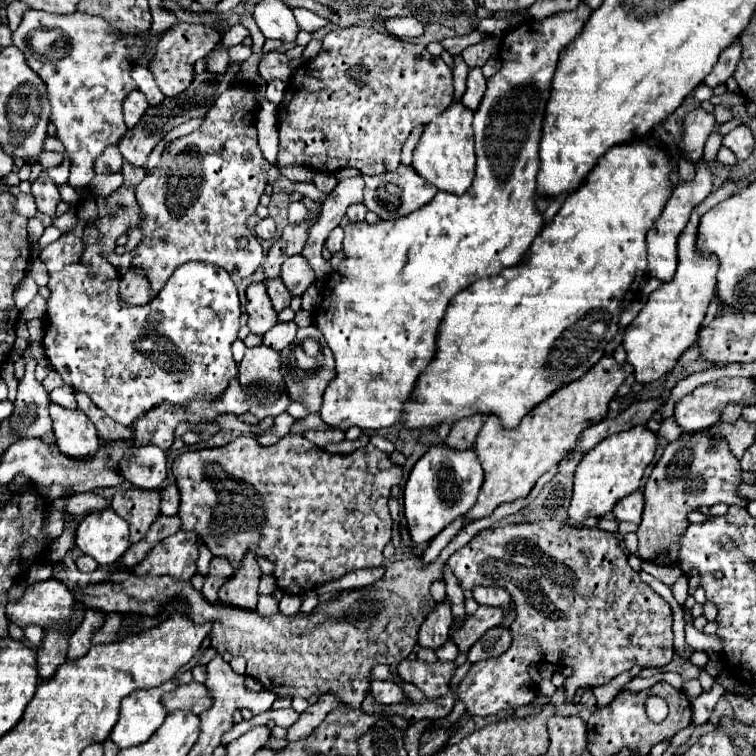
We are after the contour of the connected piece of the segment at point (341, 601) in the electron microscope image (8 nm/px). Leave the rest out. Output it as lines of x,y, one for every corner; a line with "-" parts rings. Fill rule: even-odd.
444,554
428,566
418,558
392,562
386,566
386,572
378,582
364,588
342,590
328,602
320,602
310,614
298,612
296,616
280,612
260,616
256,610
210,604
190,582
174,576
134,576
128,572
116,574
112,582
72,588
72,592
88,608
104,612
142,612
150,616
156,616
168,598
182,596
190,604
188,614
192,614
196,622
214,622
210,632
212,646
220,654
228,650
234,656
244,656
248,662
246,674
256,678
266,690
290,698
336,694
348,706
358,708
370,688
370,668
376,664
400,662
400,658
406,658
412,652
418,640
418,628
434,608
428,588
432,580
440,578
444,562

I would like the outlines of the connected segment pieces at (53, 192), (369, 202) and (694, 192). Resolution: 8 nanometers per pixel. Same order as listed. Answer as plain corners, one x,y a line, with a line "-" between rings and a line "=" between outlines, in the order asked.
40,172
40,176
32,182
32,196
36,198
36,206
42,214
46,216
54,216
60,198
58,186
50,180
50,176
46,172
=
400,164
398,170
394,170
394,172
366,176
364,180
366,180
364,206
370,212
376,212
382,220
396,220
396,218
412,214
420,206
428,204
432,200
432,196
438,192
436,186
432,186
430,182
426,182
422,176
418,176
412,166
404,166
404,164
=
696,168
696,178
692,182
680,182
676,186
676,190
672,192
670,200
666,202
662,214
658,216
658,220
654,222
654,226
648,230
646,234
646,248
648,248
648,272
656,278
660,278
662,282
672,280
674,270
676,270
676,238
678,234
684,230
684,226
688,224
688,218
692,214
692,210
712,192
712,176
706,168

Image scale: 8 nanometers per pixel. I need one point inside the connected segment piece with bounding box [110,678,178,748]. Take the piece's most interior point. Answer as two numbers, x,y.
142,713

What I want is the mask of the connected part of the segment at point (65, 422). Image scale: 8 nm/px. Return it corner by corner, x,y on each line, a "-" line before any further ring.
50,404
50,418
54,422
54,436
60,452
72,458
84,458
98,450
100,440
96,428
82,410

